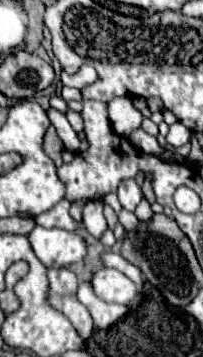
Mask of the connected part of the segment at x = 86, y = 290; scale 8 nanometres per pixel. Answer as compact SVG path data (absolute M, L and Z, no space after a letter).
M83 282L79 286L79 292L77 292L77 298L79 302L91 312L91 318L93 318L93 324L97 330L105 330L109 326L113 326L119 318L123 318L129 310L129 306L121 306L121 304L109 304L109 302L103 302L99 300L89 282Z

